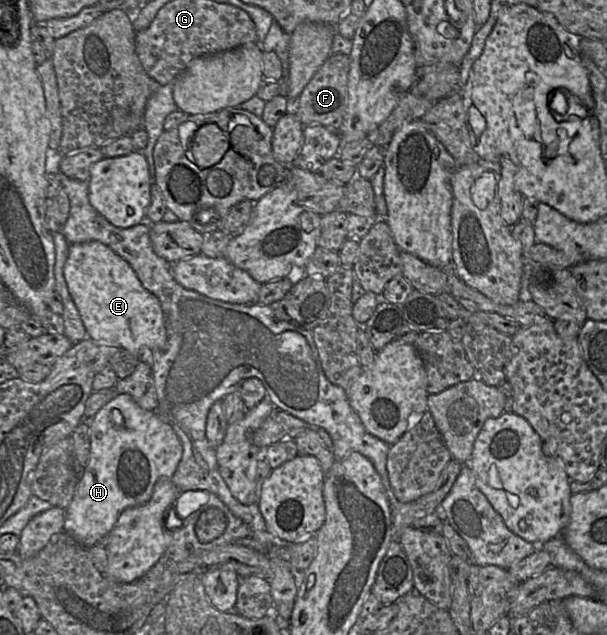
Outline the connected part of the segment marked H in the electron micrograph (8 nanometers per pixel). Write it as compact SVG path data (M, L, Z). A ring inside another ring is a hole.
M115 394L114 397L107 402L90 420L90 422L85 422L89 425L89 438L90 438L90 453L87 465L82 470L78 482L76 484L73 499L71 500L69 506L65 510L65 523L64 531L71 535L79 544L86 548L90 548L103 538L105 535L109 534L113 529L115 523L118 520L119 515L128 508L136 507L148 502L152 496L155 483L160 478L171 479L174 472L176 471L178 464L182 458L183 447L177 434L165 420L163 420L156 411L148 411L141 408L134 399L129 394ZM113 409L118 409L124 416L124 425L117 427L113 424L111 419L111 411Z

